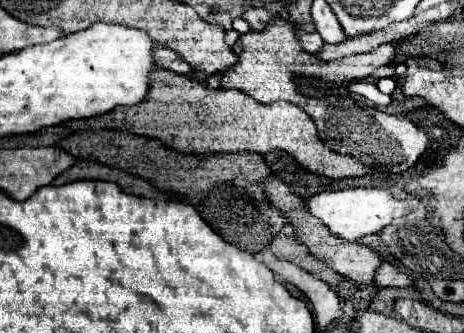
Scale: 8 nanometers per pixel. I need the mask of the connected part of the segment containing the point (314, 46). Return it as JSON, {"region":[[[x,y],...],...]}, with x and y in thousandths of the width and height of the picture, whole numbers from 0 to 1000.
{"region":[[[644,93],[640,105],[644,105],[644,117],[649,117],[649,141],[653,141],[657,153],[666,153],[666,159],[688,159],[688,153],[696,147],[696,135],[700,135],[700,123],[683,105],[683,93],[679,93],[679,99]]]}

